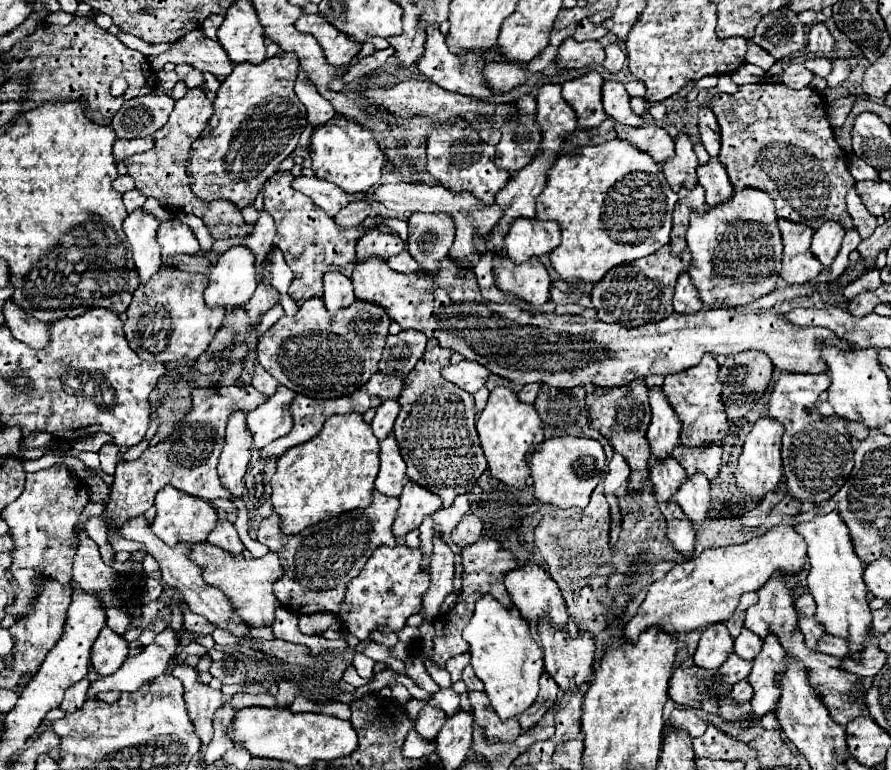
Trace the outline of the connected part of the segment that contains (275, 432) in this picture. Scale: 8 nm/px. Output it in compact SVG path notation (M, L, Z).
M279 385L273 397L269 397L259 409L247 415L247 427L253 437L251 451L263 449L267 443L287 435L293 429L293 417L289 411L289 405L293 399L295 399L295 393Z

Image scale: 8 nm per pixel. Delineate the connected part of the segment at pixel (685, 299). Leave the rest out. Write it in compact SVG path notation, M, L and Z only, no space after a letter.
M687 273L679 275L679 281L675 285L675 297L673 297L675 313L691 315L691 313L697 313L701 307L703 307L703 303L699 301L699 297L695 293L695 287L691 285L689 275Z

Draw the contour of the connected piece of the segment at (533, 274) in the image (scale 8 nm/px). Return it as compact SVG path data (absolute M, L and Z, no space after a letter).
M495 255L493 259L493 277L495 285L515 295L517 299L533 305L543 305L551 299L551 279L547 269L535 261L527 261L523 265L515 265L507 261L507 257Z

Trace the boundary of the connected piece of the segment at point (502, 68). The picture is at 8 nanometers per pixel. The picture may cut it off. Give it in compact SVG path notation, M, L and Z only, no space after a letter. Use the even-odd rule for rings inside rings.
M509 61L489 63L483 73L487 77L487 83L491 83L491 87L495 89L495 93L505 93L505 91L511 91L511 89L527 83L525 69L517 63L509 63Z

